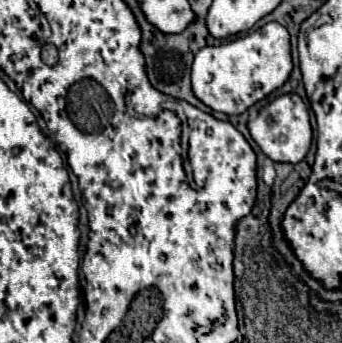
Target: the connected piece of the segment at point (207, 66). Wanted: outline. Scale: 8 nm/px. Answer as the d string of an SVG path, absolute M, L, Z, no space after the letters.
M266 23L244 37L202 47L192 63L192 91L210 109L226 115L240 115L274 89L282 87L290 73L290 35L280 23Z

